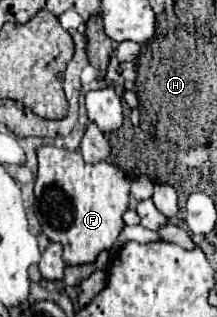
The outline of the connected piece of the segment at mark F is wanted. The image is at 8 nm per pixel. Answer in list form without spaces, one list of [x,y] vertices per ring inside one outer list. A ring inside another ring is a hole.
[[[42,146],[38,150],[36,218],[52,242],[64,246],[64,260],[72,266],[92,264],[102,250],[112,250],[124,228],[122,214],[128,210],[130,180],[108,162],[86,164],[78,150]]]

